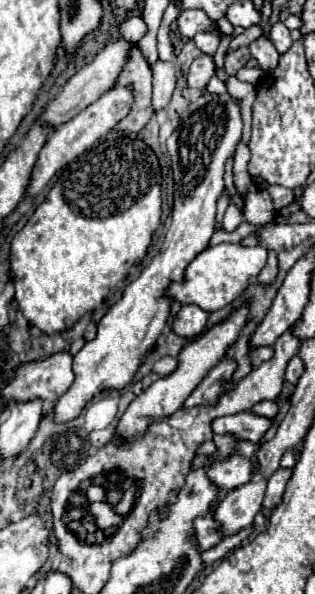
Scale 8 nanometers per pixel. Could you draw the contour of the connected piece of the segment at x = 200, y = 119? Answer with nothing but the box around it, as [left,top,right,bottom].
[55,95,241,423]

